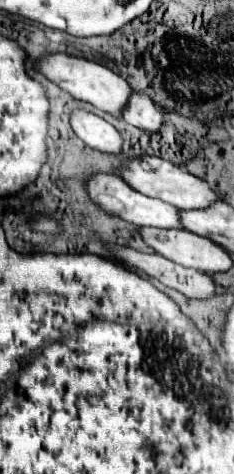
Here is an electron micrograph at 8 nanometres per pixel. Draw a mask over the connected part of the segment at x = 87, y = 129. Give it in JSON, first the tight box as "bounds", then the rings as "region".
{"bounds":[71,110,123,156],"region":[[[75,110],[71,116],[73,132],[93,150],[103,154],[121,156],[123,154],[123,138],[121,134],[97,114],[89,114],[85,110]]]}

